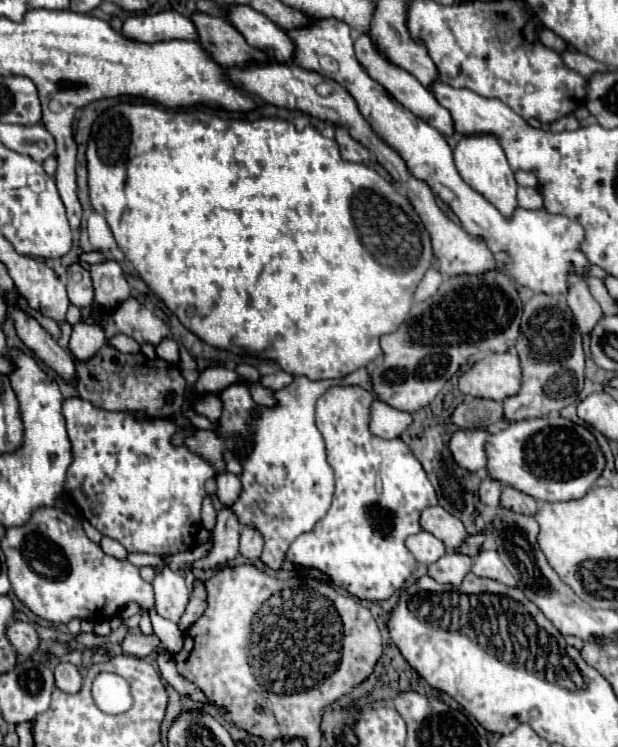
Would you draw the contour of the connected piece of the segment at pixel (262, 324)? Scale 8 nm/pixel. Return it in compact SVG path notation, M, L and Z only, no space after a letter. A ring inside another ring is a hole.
M144 102L144 103L117 103L113 105L111 109L103 111L101 113L101 129L99 129L99 117L95 119L93 127L91 127L91 137L89 137L89 145L87 145L87 171L89 171L89 199L93 211L101 213L111 231L113 231L113 237L115 237L115 243L117 247L123 251L125 259L137 269L139 277L149 285L149 289L181 319L181 323L191 331L195 333L199 339L203 339L205 343L213 345L213 347L219 347L219 349L229 349L229 351L249 351L249 353L255 353L259 357L265 357L265 359L273 359L277 361L283 371L291 373L291 375L305 375L313 381L319 381L319 379L335 379L335 377L343 377L359 367L365 367L369 361L375 361L377 357L381 357L381 347L379 347L379 337L381 335L387 335L387 333L393 333L407 317L409 309L411 309L411 301L413 301L413 291L417 287L417 283L423 279L425 271L431 267L433 263L433 251L425 251L423 247L423 239L421 239L421 231L419 231L419 223L413 219L413 215L405 209L407 207L407 199L403 195L399 195L395 191L395 187L385 181L375 169L369 169L367 165L363 163L349 163L349 161L343 161L341 155L339 155L339 147L335 143L335 139L327 139L323 137L315 127L307 125L303 131L297 131L295 125L291 121L285 121L285 119L271 119L271 117L261 117L257 121L246 121L239 119L223 119L219 115L213 115L213 113L207 113L207 111L179 111L179 113L169 113L168 109L164 109L161 105ZM361 209L361 229L357 225L357 215Z

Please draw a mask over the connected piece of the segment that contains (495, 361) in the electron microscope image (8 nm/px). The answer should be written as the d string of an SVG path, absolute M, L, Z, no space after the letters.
M493 353L473 363L461 377L459 389L471 397L503 401L515 395L521 387L521 367L517 355Z

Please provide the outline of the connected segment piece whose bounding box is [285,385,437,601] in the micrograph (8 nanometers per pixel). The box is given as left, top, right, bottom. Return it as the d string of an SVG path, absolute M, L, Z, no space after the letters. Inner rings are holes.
M357 385L351 387L331 387L317 401L317 427L323 433L327 445L327 461L333 461L335 471L335 493L333 503L323 519L319 519L313 531L299 535L289 547L285 559L287 565L303 565L325 571L335 587L345 589L347 593L367 599L367 601L385 601L397 593L405 581L417 569L417 561L411 551L405 547L405 539L421 531L421 511L437 505L437 493L429 483L425 469L413 455L411 447L403 439L381 439L371 433L371 403L375 401L373 393Z

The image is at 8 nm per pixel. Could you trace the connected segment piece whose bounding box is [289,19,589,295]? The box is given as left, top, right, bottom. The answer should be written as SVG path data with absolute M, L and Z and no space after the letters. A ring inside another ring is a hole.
M319 19L309 27L289 31L289 35L297 45L293 63L301 65L303 69L317 71L329 79L335 79L341 87L345 87L355 97L359 111L371 123L373 131L405 159L407 167L417 179L423 179L433 189L433 193L439 195L453 209L467 233L487 239L489 249L509 269L509 275L519 285L549 295L565 293L569 271L585 275L585 267L589 265L589 261L581 251L583 227L563 215L545 213L545 209L527 211L519 207L511 219L505 219L483 195L473 191L461 179L461 175L455 169L453 151L445 137L435 127L431 127L429 123L413 115L409 109L405 109L397 99L393 99L387 93L383 85L369 77L365 67L355 57L351 27L347 23L341 23L337 19ZM321 57L335 59L339 69L335 73L325 73L319 65Z

